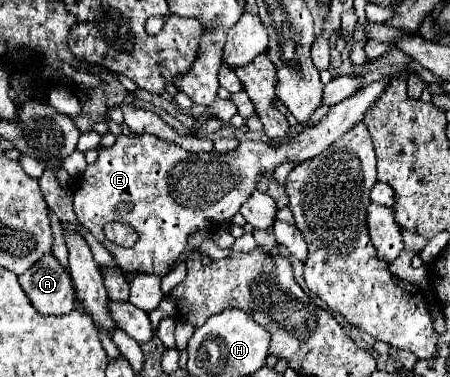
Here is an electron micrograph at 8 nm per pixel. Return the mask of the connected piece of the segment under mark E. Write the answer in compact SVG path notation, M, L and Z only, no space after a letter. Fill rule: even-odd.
M387 77L361 87L339 105L333 105L315 127L307 127L289 143L279 145L247 139L229 153L189 153L159 137L139 135L137 139L131 139L121 135L113 147L99 149L97 163L89 165L79 177L73 191L73 211L79 223L111 251L123 271L141 271L163 277L185 253L191 235L229 223L257 189L263 173L273 173L277 165L287 161L293 161L295 165L303 163L343 137L355 121L363 119L369 105L379 99L383 85L387 85ZM111 221L129 223L139 233L137 243L133 247L119 247L109 241L103 227Z

